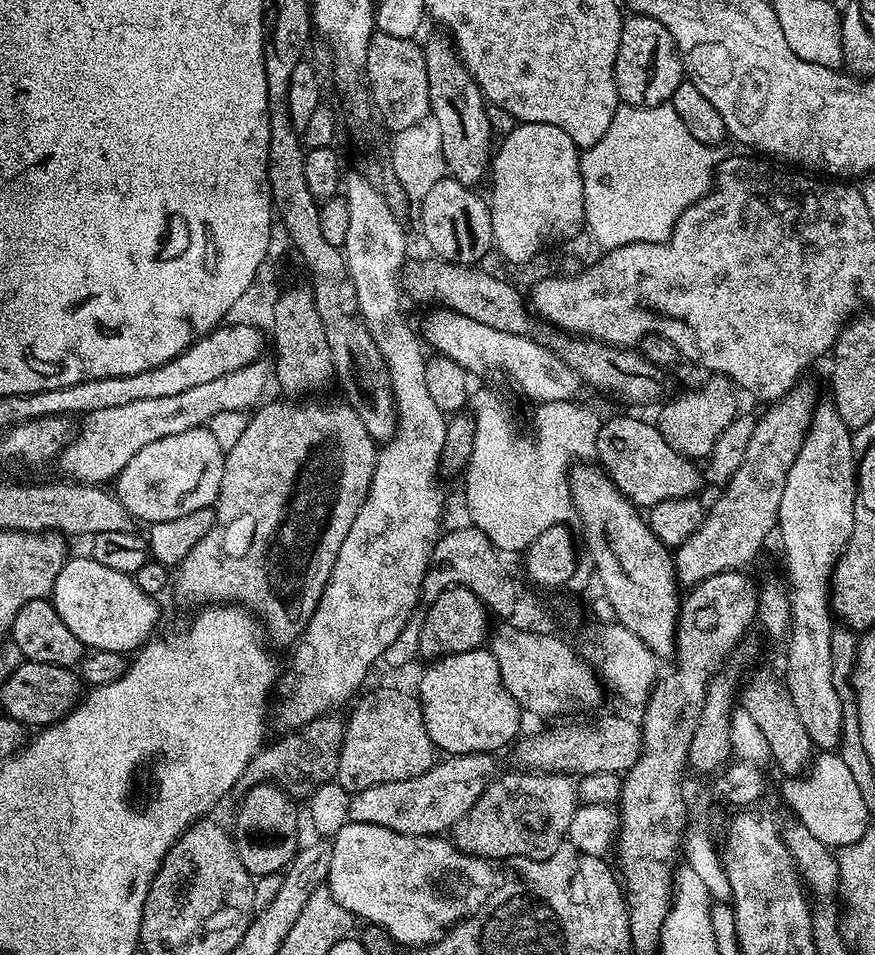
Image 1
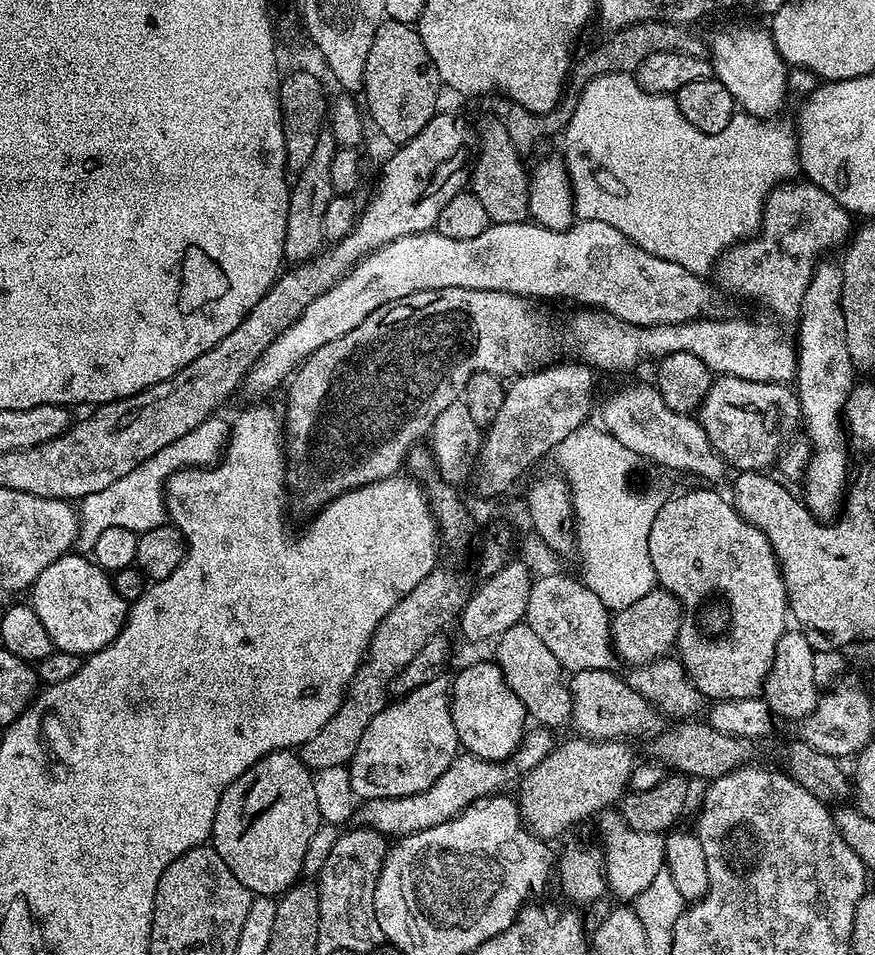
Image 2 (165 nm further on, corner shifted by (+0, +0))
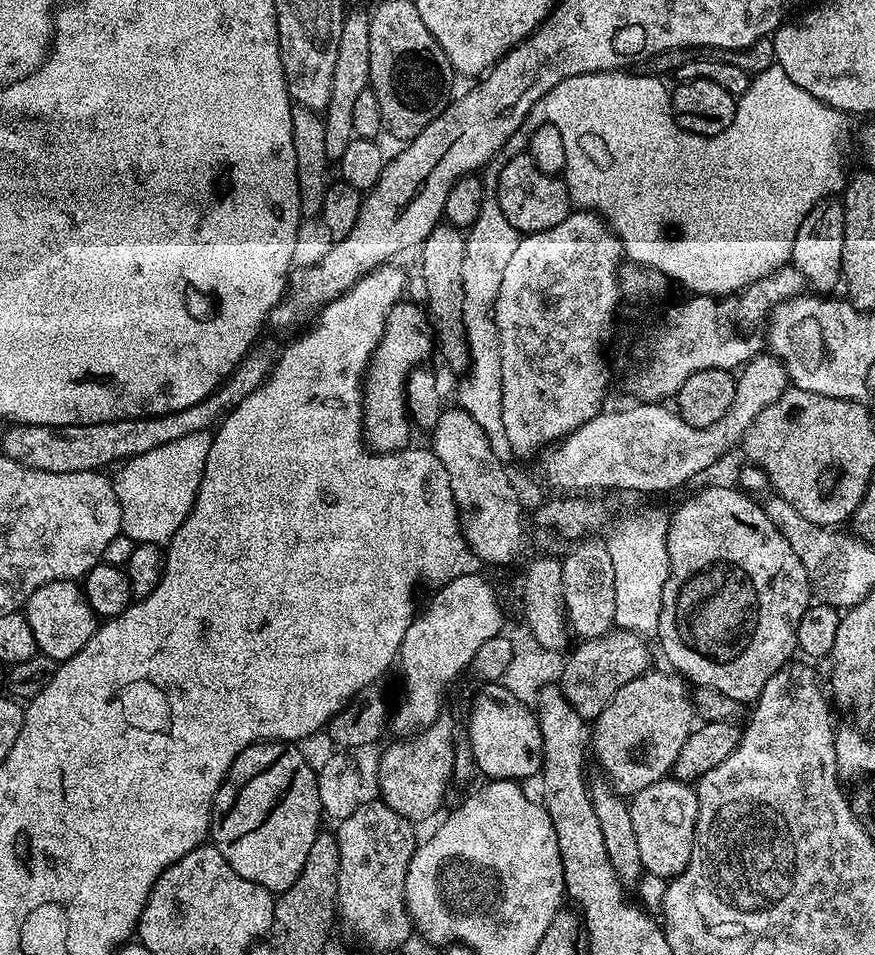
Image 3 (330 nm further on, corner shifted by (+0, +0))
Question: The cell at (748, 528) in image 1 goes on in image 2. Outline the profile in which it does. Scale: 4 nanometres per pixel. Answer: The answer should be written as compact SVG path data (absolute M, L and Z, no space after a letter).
M655 588L643 598L638 598L633 605L613 613L610 626L610 643L615 655L637 668L661 659L669 653L668 648L670 650L675 645L681 626L680 604L668 591Z

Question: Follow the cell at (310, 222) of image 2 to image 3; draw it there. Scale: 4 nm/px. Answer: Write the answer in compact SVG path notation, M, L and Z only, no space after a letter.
M352 11L345 17L342 38L339 39L338 59L334 64L333 85L330 92L330 102L327 103L323 113L325 135L326 158L330 162L338 162L346 152L346 148L353 137L353 119L351 113L354 111L355 100L362 94L362 90L369 87L370 78L370 38L369 17L364 13Z

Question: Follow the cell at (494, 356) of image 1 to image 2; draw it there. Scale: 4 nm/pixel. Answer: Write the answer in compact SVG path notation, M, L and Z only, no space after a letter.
M648 383L626 388L612 395L600 408L601 427L638 458L648 459L670 470L690 472L715 484L723 480L727 461L713 453L712 443L699 421L689 413L672 410L663 402L659 391Z

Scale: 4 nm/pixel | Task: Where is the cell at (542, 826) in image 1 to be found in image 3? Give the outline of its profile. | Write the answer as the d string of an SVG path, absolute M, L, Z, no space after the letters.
M648 670L632 682L627 682L614 694L590 728L591 751L596 751L597 762L608 768L607 783L624 798L631 798L646 786L665 779L690 733L688 716L684 713L685 681L679 675L665 672Z

